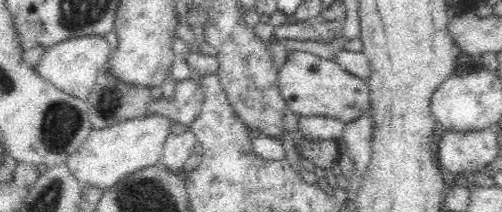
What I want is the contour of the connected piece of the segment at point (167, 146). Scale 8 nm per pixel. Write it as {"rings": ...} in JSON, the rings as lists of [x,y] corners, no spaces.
{"rings":[[[190,129],[184,133],[171,134],[164,143],[159,164],[167,171],[177,174],[183,170],[187,158],[194,153],[195,143],[197,138]]]}

